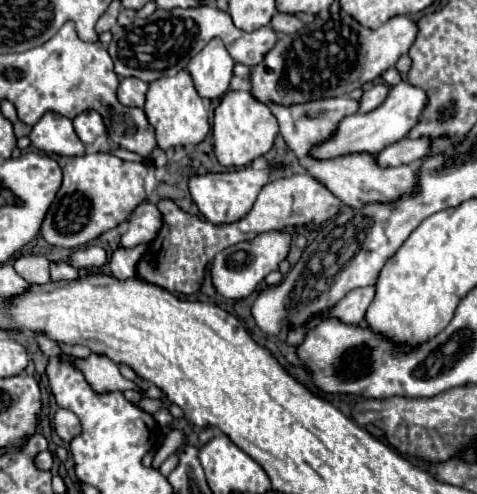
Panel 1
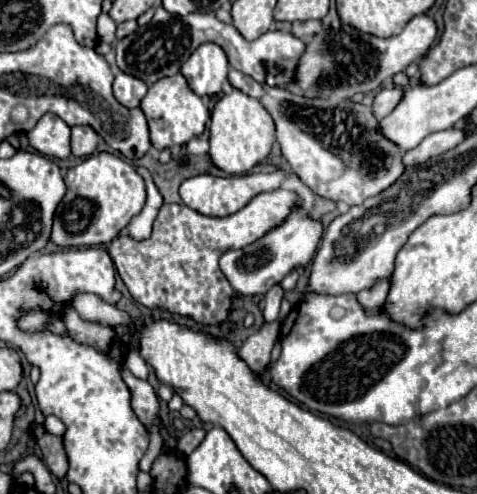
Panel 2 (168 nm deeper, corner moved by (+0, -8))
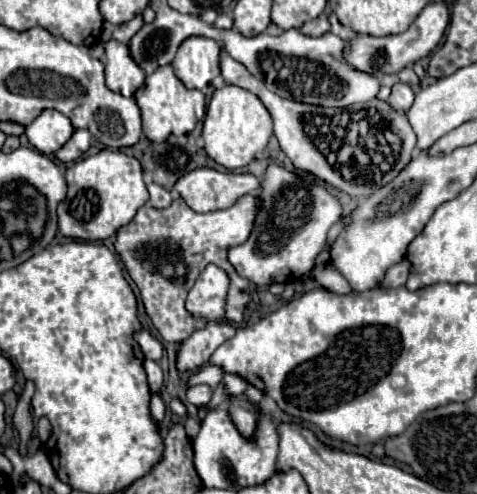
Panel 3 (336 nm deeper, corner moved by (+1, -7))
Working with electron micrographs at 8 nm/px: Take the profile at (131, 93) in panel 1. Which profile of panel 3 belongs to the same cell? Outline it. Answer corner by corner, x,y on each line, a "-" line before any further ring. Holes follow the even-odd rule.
108,39
104,47
106,47
106,69
104,69
106,87
110,91
122,93
124,97
132,97
134,91
144,83
146,77
144,71
138,67
138,63
134,63
134,59
130,59
128,45
116,39

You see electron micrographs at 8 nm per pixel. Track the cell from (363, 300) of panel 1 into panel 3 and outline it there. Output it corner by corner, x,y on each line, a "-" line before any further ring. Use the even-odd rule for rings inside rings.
402,259
400,263
396,263
394,267
388,269
384,281
382,281
382,287
402,287
406,281
408,281
408,275
410,275
410,261
408,259

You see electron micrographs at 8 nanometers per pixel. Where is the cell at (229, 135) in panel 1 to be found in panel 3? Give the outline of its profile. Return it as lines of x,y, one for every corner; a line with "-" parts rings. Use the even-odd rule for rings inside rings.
224,85
216,89
210,105
206,109
202,139
206,153
226,169
240,169
248,165
260,151
264,151
268,139
272,135
272,119
262,101
236,85

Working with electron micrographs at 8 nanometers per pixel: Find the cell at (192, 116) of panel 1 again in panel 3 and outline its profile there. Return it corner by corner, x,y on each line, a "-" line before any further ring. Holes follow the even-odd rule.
170,65
158,67
152,75
148,75
144,85
134,93
134,99
142,111
142,133
154,143
162,143
170,135
190,133
206,113
204,93
198,89
186,89

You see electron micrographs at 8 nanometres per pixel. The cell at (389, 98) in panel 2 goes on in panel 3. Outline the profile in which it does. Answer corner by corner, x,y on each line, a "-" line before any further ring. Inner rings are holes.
396,83
392,87
392,95
390,95
390,105
396,109
396,111
408,111
414,103
414,89
406,83

